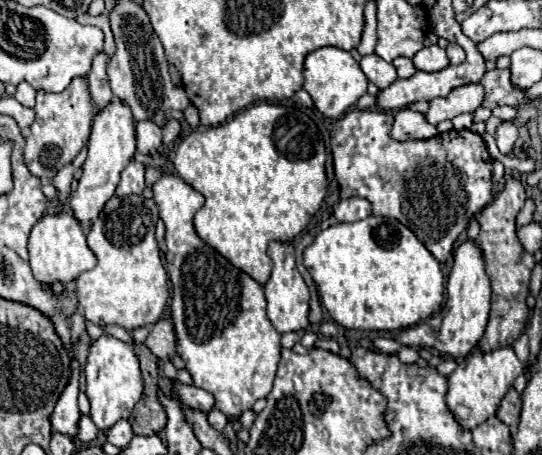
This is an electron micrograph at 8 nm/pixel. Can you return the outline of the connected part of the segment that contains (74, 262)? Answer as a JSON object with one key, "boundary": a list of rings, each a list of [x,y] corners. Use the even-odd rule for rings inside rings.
{"boundary":[[[68,211],[44,215],[32,227],[32,233],[28,237],[28,253],[30,253],[32,275],[42,285],[52,285],[54,281],[60,281],[60,283],[76,281],[80,273],[90,271],[96,265],[96,257],[86,245],[86,235],[80,229],[80,223]]]}

